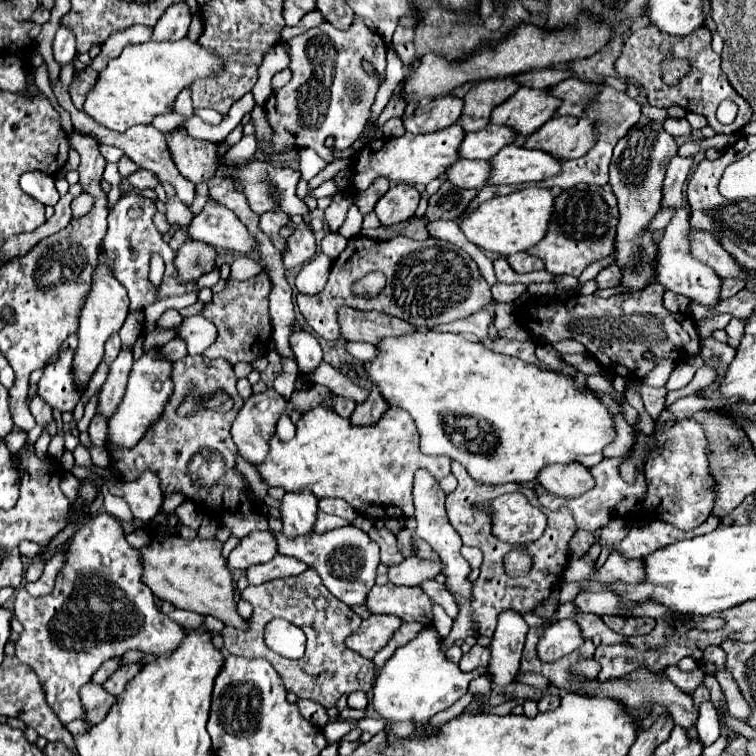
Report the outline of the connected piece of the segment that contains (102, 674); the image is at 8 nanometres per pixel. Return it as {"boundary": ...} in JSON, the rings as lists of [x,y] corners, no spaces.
{"boundary":[[[113,658],[113,660],[107,660],[97,672],[95,672],[95,676],[93,676],[93,682],[99,682],[99,684],[103,684],[117,668],[121,668],[121,658]]]}

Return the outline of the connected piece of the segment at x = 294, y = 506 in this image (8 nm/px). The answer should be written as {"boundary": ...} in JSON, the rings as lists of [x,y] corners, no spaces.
{"boundary":[[[287,492],[281,500],[281,520],[285,536],[307,536],[317,520],[317,498],[311,492]]]}

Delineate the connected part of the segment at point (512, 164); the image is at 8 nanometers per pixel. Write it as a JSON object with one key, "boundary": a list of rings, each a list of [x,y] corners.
{"boundary":[[[517,144],[505,146],[493,160],[491,184],[523,184],[523,182],[541,182],[557,176],[561,172],[563,160],[549,156],[549,152],[523,148]]]}

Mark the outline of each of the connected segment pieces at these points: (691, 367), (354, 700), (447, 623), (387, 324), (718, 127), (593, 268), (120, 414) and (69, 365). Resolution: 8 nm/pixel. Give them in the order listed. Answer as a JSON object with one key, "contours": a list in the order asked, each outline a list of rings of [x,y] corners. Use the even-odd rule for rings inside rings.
{"contours":[[[[699,355],[679,362],[671,373],[665,388],[671,391],[685,387],[693,379],[695,372],[704,364],[703,359]]],[[[351,692],[347,696],[347,706],[349,708],[361,708],[361,710],[365,710],[367,708],[367,696],[365,696],[365,692]]],[[[435,604],[435,608],[433,608],[433,610],[435,610],[435,612],[433,612],[433,614],[435,614],[433,626],[435,626],[435,628],[437,628],[437,632],[441,634],[441,638],[445,638],[445,636],[451,632],[453,620],[451,620],[451,618],[445,614],[445,610],[443,610],[441,606],[437,606],[437,604]]],[[[339,308],[339,324],[343,338],[349,342],[379,344],[383,338],[405,336],[417,332],[407,320],[389,316],[385,312],[361,312],[353,308]]],[[[643,26],[639,30],[635,30],[623,46],[621,56],[615,60],[615,70],[619,74],[619,78],[625,80],[635,80],[647,94],[647,100],[651,106],[657,108],[667,108],[673,104],[683,106],[685,110],[703,114],[709,122],[709,126],[717,132],[717,134],[735,134],[739,132],[753,116],[751,106],[735,92],[735,88],[729,84],[727,76],[721,72],[721,56],[715,54],[711,50],[711,32],[701,26],[699,30],[695,30],[689,36],[669,36],[665,32],[655,30],[655,26]],[[663,58],[685,58],[689,62],[689,72],[679,80],[679,84],[675,86],[667,86],[663,82],[663,74],[661,74],[661,64]],[[721,100],[733,100],[739,106],[737,118],[733,124],[721,124],[715,116],[715,110],[719,106]]],[[[611,253],[607,258],[589,265],[578,277],[579,282],[583,284],[588,280],[594,279],[601,269],[610,266],[614,262],[614,260],[615,254]]],[[[151,348],[149,352],[145,352],[133,364],[125,398],[109,420],[109,436],[107,436],[107,442],[111,444],[111,446],[107,446],[109,450],[113,450],[115,446],[121,446],[121,448],[135,446],[139,442],[139,438],[145,434],[145,430],[159,420],[159,416],[173,392],[169,374],[171,374],[171,364],[165,360],[157,360],[157,348]]],[[[65,350],[55,364],[49,364],[43,370],[43,376],[37,384],[37,394],[61,412],[71,412],[77,406],[83,390],[77,388],[75,382],[73,350]]]]}

